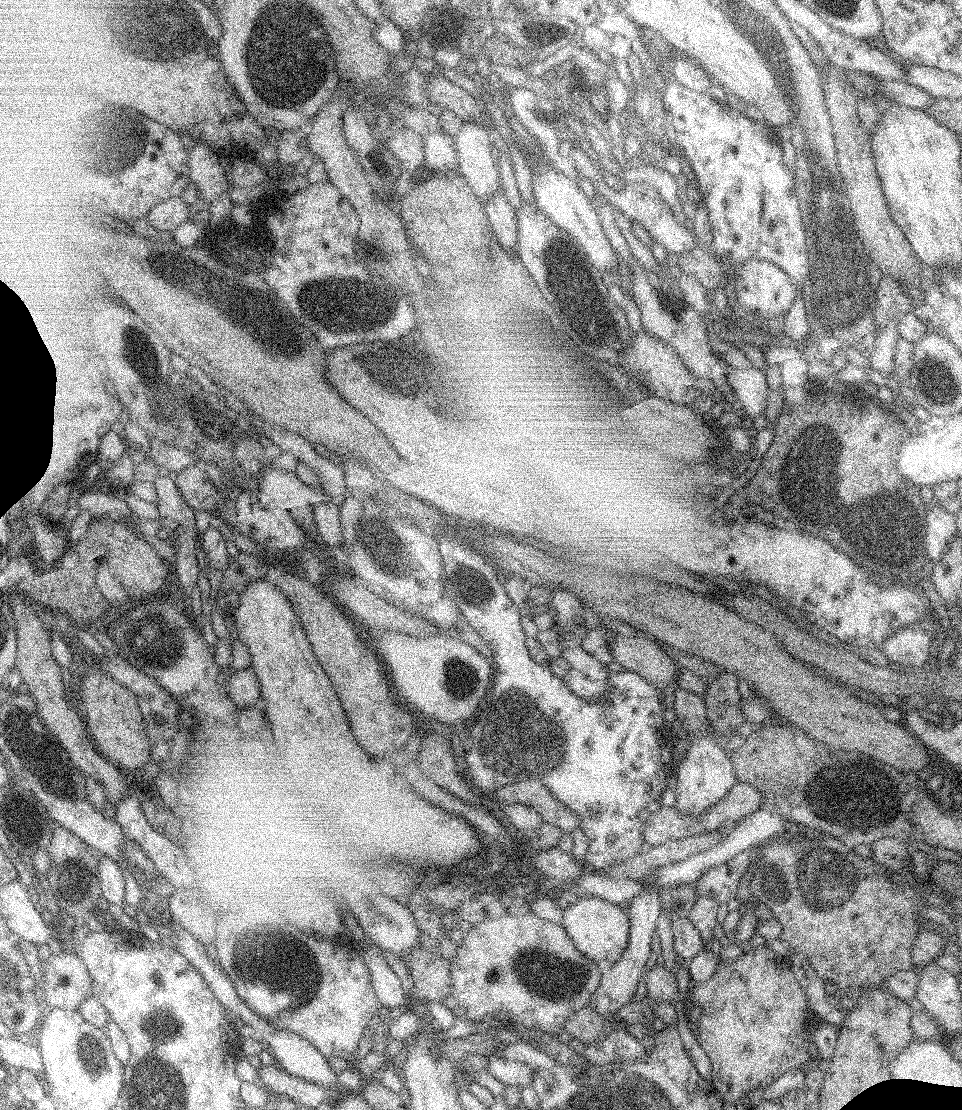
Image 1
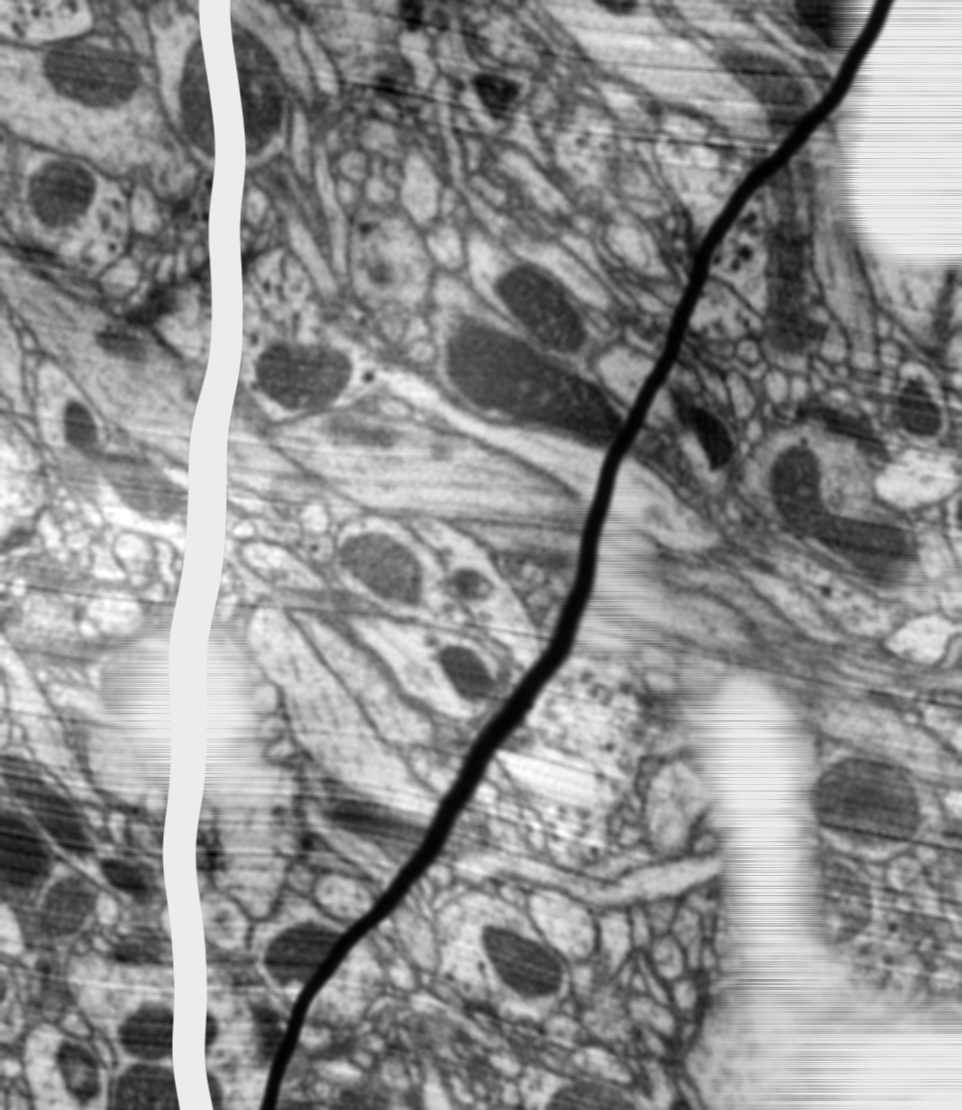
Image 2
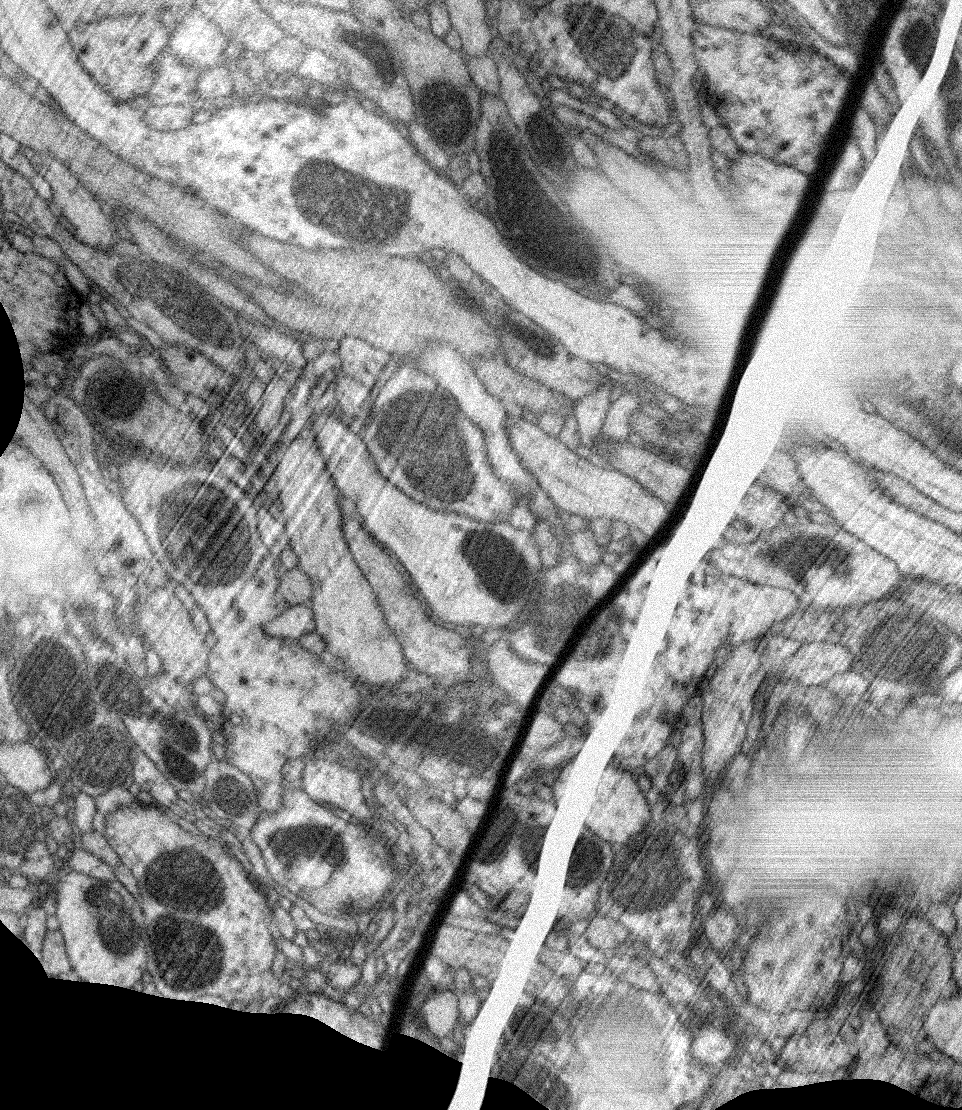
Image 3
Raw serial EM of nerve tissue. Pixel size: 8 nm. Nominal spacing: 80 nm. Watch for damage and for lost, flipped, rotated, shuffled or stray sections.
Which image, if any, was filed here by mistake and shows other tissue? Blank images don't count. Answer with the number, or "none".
none

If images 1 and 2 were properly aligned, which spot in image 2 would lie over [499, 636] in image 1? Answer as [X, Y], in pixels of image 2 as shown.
[505, 635]

